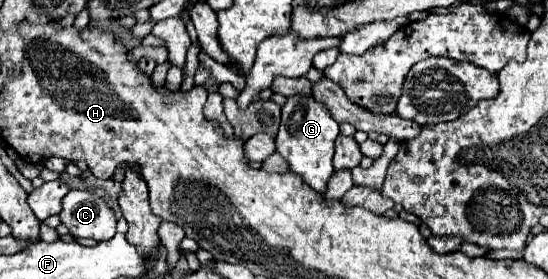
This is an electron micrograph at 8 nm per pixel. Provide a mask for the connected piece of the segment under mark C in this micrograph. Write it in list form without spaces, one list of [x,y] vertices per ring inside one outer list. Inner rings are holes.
[[[72,189],[62,199],[62,225],[78,239],[106,241],[116,233],[116,217],[112,209],[90,191]]]

